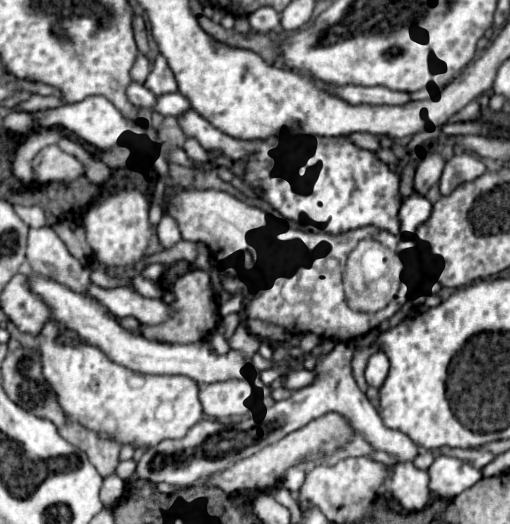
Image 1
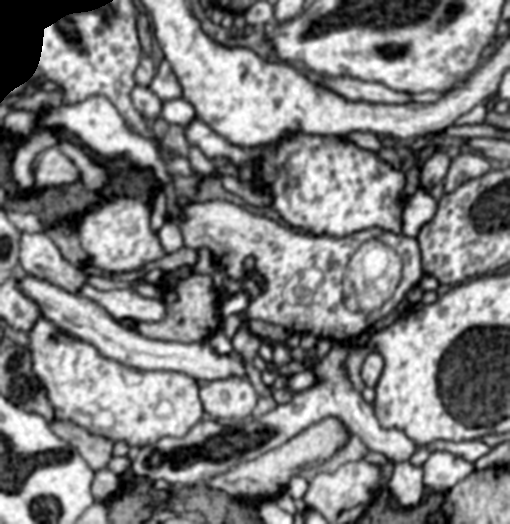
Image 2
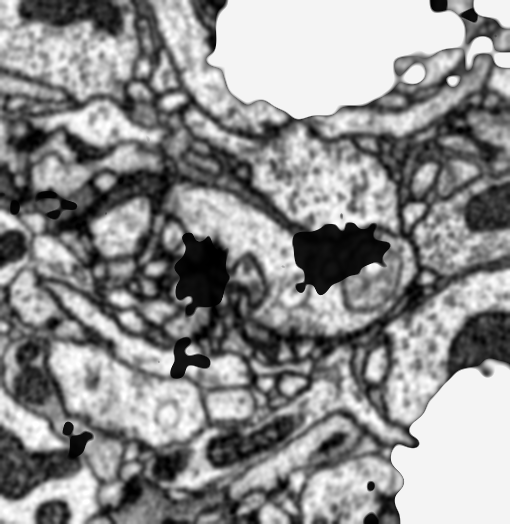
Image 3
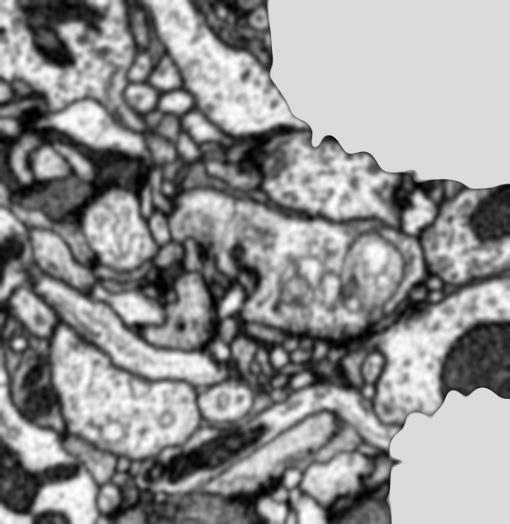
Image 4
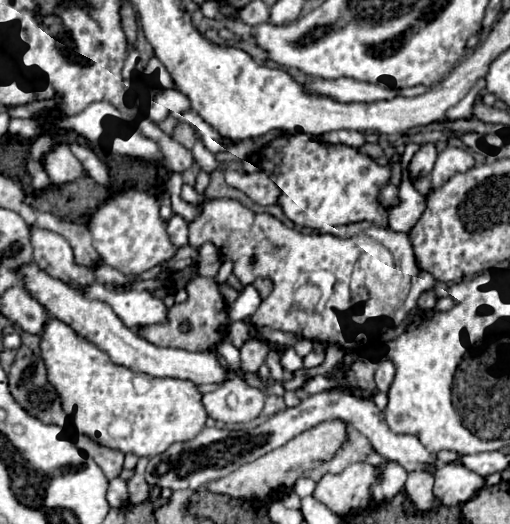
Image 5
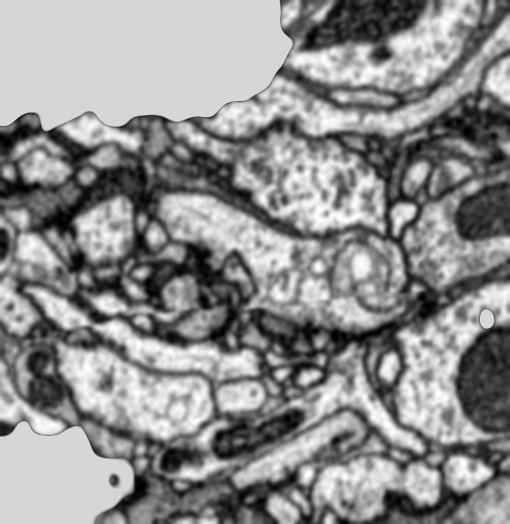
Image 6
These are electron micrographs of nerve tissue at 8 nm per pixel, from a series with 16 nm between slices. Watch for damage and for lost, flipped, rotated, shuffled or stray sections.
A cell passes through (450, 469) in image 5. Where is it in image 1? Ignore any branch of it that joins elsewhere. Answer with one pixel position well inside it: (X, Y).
(448, 476)

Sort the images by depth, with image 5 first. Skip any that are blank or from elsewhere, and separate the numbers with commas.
5, 4, 2, 1, 6, 3

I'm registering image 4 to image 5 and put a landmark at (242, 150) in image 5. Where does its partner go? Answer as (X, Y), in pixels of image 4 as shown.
(243, 148)

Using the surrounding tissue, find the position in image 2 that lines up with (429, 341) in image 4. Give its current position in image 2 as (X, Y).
(424, 343)

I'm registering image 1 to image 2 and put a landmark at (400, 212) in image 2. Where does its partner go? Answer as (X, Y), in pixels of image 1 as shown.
(395, 212)

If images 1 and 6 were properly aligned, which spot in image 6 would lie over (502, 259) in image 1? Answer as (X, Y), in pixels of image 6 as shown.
(490, 261)

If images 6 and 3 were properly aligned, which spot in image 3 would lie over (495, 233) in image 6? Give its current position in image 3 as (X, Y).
(503, 226)

